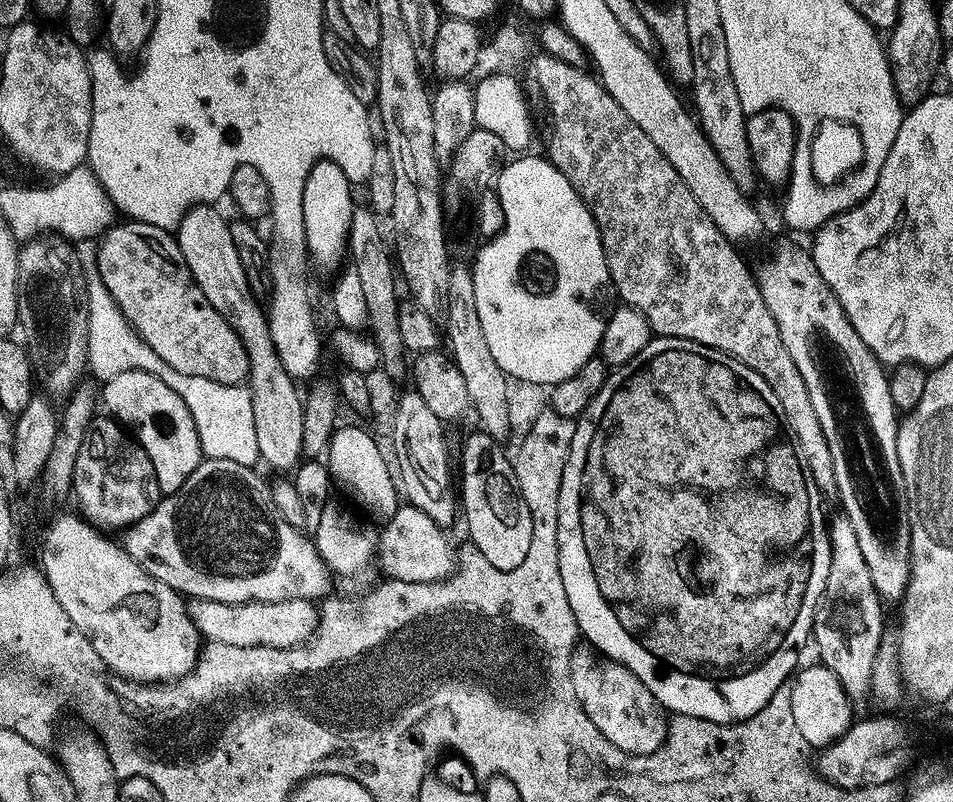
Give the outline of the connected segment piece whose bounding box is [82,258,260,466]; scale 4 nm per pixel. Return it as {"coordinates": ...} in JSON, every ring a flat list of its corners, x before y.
{"coordinates":[[85,259,82,264,84,273,84,295,88,306,88,368,100,382,114,378,114,374,123,374,126,370,142,370,146,374,154,374,154,378,162,378,182,402,186,402,186,410,190,410,190,418,194,418,201,453,207,459,226,458,230,462,242,462,249,466,260,460,258,438,254,434,254,402,252,390,244,384,223,384,210,378,187,376,174,366,166,366,146,342,142,342,139,334,128,324,128,319,121,314,110,290,102,282,96,269,95,259]]}

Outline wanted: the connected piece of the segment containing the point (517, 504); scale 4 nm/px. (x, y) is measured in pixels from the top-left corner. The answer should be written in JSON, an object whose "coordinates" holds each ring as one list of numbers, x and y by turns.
{"coordinates":[[475,430,465,438,464,445,460,448,460,460,458,456,458,496,462,501,462,520,468,523,467,539,478,546,482,558,490,562,490,566,498,570,514,570,522,566,526,554,530,554,530,538,534,534,534,526,530,506,526,506,516,485,512,460,504,457,500,446,502,444,499,439,481,430]]}

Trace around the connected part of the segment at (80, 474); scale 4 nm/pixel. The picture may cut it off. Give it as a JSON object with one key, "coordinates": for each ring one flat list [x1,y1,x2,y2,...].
{"coordinates":[[104,414,93,420,82,442,82,450,78,450,71,495,80,503,79,515,100,530,129,528,146,518,162,499,154,462,150,462,146,450,142,450,121,425]]}

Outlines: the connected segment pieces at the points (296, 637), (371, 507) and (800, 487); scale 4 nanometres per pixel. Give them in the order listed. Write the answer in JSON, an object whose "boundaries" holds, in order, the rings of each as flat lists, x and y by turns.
{"boundaries":[[[213,600,187,601,188,613,208,642,222,642,226,646,243,648,295,648,312,637,318,623,318,608,311,600,283,600,282,602,214,602]],[[352,424,345,428,337,427,328,441,326,463,335,487,339,491,341,488,357,509,365,508,370,515,377,516,380,522,386,522,401,507,402,500,398,495,398,484,389,457,388,460,384,457,383,450,376,445,375,438,366,429,355,428]],[[656,336,648,341,647,346,630,362,620,365,619,368,609,371,607,380,604,381,602,390,590,402,587,412,576,420,576,433,572,449,568,455,568,461,562,474,562,490,558,494,558,566,562,574,562,586,566,586,566,598,570,602,570,610,576,619,576,626,581,637,585,636,587,643,595,648,601,656,609,656,617,660,622,666,626,666,654,694,661,709,678,716,693,716,709,720,715,724,739,724,742,720,749,720,754,714,758,714,774,698,779,688,789,683,790,677,797,671,800,660,800,647,803,646,814,632,816,622,816,607,820,604,820,598,824,595,824,588,828,584,828,575,832,569,832,541,828,538,826,520,824,524,824,512,820,509,822,493,814,478,809,476,805,461,802,459,793,437,788,431,788,426,782,410,782,402,778,402,778,394,770,390,770,386,757,372,750,370,742,362,738,362,733,356,720,352,710,346,702,346,693,340,683,340,673,336]]]}

